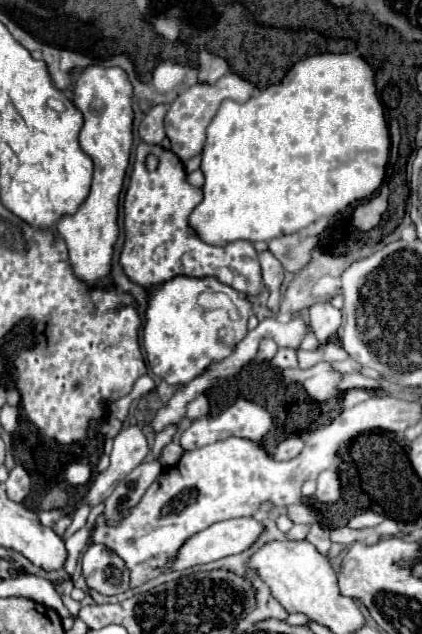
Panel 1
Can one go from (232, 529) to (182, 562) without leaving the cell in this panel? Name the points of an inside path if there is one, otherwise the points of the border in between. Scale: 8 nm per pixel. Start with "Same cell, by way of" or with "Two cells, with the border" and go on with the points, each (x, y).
Same cell, by way of (205, 539)

